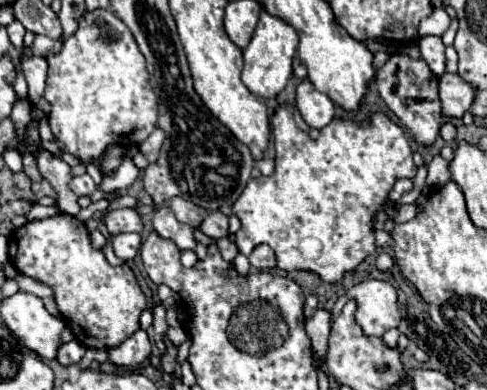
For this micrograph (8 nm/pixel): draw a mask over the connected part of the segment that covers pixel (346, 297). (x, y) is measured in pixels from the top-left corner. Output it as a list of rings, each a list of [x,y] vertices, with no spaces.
[[[368,279],[368,281],[362,281],[362,283],[354,285],[350,291],[346,291],[346,293],[336,301],[334,315],[341,313],[343,306],[340,305],[346,305],[350,299],[356,301],[356,313],[354,313],[356,323],[362,327],[364,335],[368,335],[368,337],[370,337],[370,335],[384,335],[388,329],[398,327],[402,321],[397,291],[388,282],[383,281],[383,284],[380,284],[380,288],[378,279]]]

